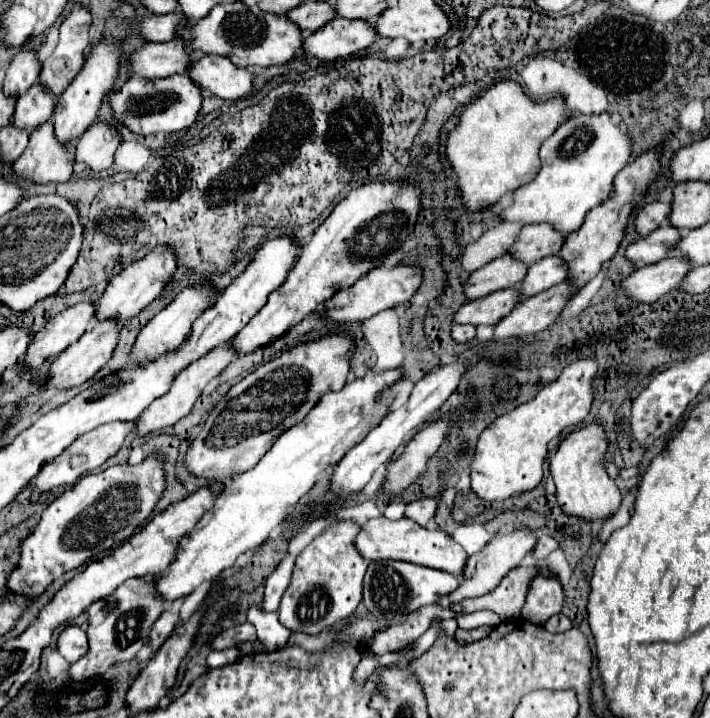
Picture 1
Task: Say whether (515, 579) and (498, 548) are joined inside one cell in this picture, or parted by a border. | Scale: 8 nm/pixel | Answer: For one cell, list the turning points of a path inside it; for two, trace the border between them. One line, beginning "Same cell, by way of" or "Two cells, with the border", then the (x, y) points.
Two cells, with the border (448, 603), (458, 603), (463, 599), (475, 598), (491, 592), (510, 570), (520, 565), (540, 568)

